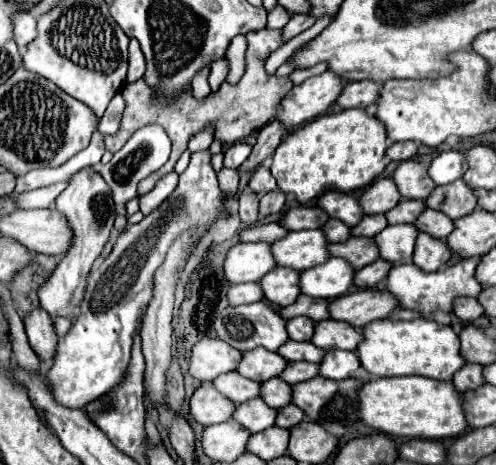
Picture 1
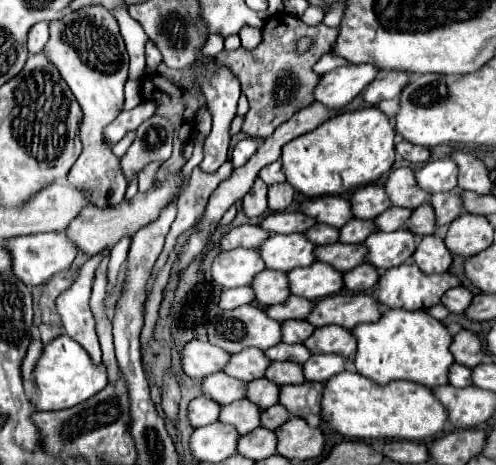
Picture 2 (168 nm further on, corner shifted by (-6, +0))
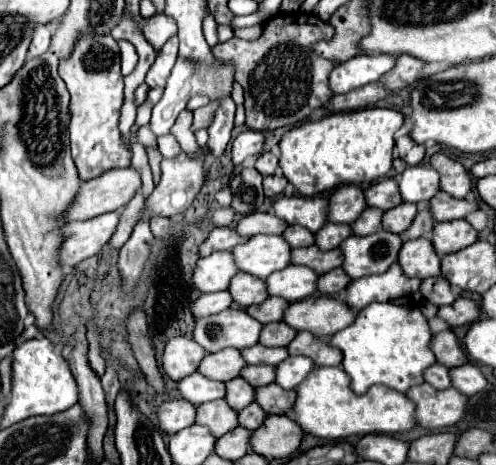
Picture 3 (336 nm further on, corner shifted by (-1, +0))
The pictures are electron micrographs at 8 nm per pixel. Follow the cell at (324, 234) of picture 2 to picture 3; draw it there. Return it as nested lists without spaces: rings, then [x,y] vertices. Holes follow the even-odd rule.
[[[288,226],[288,228],[286,228],[286,232],[284,232],[282,236],[292,244],[292,248],[312,246],[312,244],[314,244],[314,240],[316,240],[314,232],[306,230],[306,228],[300,228],[300,226]]]

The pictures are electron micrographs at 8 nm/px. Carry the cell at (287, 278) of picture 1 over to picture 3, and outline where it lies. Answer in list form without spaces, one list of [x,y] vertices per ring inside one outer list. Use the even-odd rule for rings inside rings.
[[[238,272],[230,282],[230,294],[234,296],[234,302],[238,302],[242,308],[248,308],[252,304],[262,304],[270,294],[266,292],[266,282],[258,280],[256,276]]]

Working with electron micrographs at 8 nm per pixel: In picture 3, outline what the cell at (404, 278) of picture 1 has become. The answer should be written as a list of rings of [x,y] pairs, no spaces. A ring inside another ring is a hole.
[[[396,262],[384,274],[364,276],[348,284],[346,304],[354,310],[362,310],[372,302],[394,302],[418,308],[424,304],[420,284],[420,278],[408,278]]]

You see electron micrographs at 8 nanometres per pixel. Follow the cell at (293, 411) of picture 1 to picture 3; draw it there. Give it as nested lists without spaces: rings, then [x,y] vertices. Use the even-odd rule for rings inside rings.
[[[250,404],[248,408],[240,410],[238,412],[238,422],[240,426],[248,428],[248,430],[254,430],[254,428],[260,428],[260,424],[266,420],[266,412],[262,412],[262,408],[258,408],[258,404]]]

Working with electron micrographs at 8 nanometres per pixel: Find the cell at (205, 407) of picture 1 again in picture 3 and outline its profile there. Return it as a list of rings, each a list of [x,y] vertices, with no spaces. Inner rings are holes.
[[[170,400],[170,402],[160,404],[160,408],[158,408],[160,430],[164,430],[168,434],[176,434],[186,426],[192,426],[194,412],[196,412],[196,406],[190,404],[188,400]]]

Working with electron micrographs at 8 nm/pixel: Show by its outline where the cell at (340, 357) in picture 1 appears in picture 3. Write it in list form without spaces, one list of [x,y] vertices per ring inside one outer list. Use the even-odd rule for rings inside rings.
[[[288,356],[276,366],[276,384],[282,388],[296,388],[314,368],[316,364],[310,364],[306,356]]]

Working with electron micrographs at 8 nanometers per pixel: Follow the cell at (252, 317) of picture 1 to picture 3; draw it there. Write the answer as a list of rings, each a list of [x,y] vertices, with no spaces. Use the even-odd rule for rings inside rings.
[[[228,308],[220,314],[200,318],[194,328],[194,340],[206,352],[218,352],[228,346],[250,348],[260,342],[262,324],[242,308]]]

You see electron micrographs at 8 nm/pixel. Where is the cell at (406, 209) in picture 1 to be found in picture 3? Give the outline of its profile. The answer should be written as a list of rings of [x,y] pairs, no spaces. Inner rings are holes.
[[[366,208],[362,212],[362,216],[352,224],[354,234],[356,236],[368,236],[368,234],[374,234],[374,232],[382,230],[382,216],[384,216],[384,210]]]

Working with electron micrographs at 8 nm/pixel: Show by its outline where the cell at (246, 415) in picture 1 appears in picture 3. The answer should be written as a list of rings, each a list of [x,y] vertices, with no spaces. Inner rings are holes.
[[[214,400],[198,406],[196,424],[204,424],[210,428],[210,432],[218,438],[230,432],[232,428],[238,428],[238,412],[234,412],[226,400]]]

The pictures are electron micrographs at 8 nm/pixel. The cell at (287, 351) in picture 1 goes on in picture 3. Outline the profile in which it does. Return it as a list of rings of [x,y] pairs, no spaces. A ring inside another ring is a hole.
[[[256,344],[252,348],[244,348],[242,356],[248,364],[272,364],[278,366],[282,360],[288,358],[286,348],[268,348],[262,344]]]

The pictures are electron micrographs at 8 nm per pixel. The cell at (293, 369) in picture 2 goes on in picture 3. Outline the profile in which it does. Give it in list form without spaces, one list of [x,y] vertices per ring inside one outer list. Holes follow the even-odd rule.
[[[258,364],[258,366],[246,366],[240,374],[244,380],[248,380],[250,384],[258,386],[266,386],[274,382],[274,366],[268,364]]]

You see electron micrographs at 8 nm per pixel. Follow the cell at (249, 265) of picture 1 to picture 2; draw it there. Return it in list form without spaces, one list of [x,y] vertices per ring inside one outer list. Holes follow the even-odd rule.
[[[235,248],[229,252],[219,252],[211,266],[213,280],[223,288],[249,286],[255,274],[259,274],[261,270],[265,270],[263,260],[259,260],[257,250],[253,248]]]

